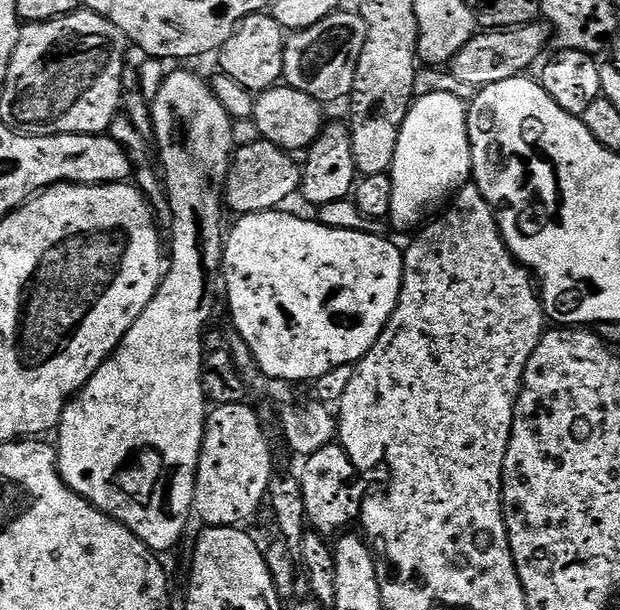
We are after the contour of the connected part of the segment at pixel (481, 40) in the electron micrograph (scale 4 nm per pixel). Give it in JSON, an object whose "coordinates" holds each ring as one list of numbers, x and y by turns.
{"coordinates":[[540,22,520,24,516,28,480,30,470,38,470,42,466,42,466,46,462,46,462,50,458,50,458,54,452,59,450,73,458,82,469,84,476,90,490,86,494,82,506,82,506,78,514,78,515,76,527,73,529,71,527,68,543,54,544,47,547,46,548,42,550,44,549,29]]}

